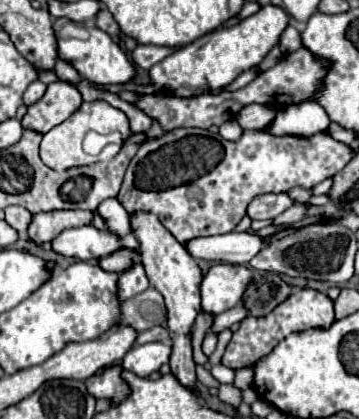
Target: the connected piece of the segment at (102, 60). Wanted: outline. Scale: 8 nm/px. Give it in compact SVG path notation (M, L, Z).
M91 26L89 40L77 40L77 38L59 38L59 56L71 62L79 74L93 84L127 84L135 78L135 66L129 60L129 56L105 34L103 30Z

